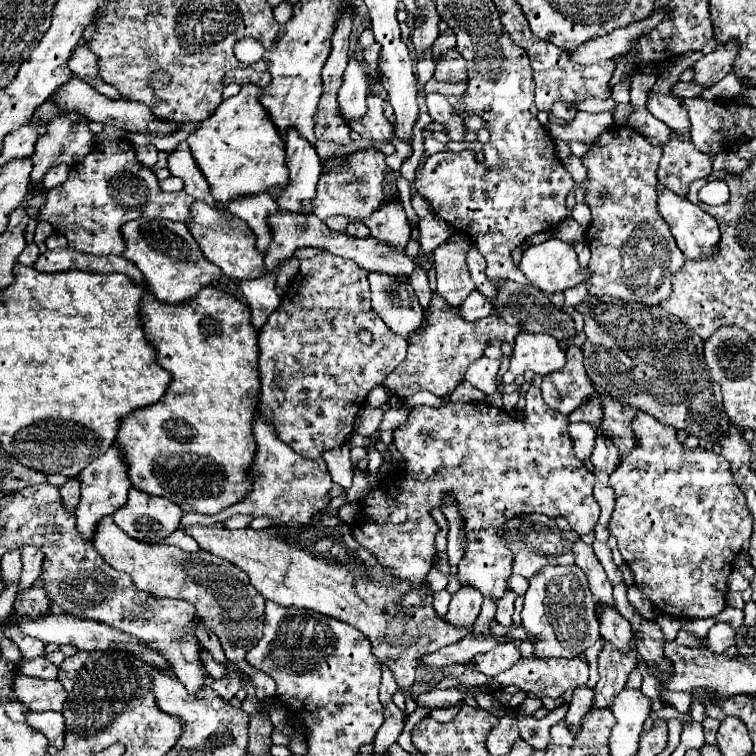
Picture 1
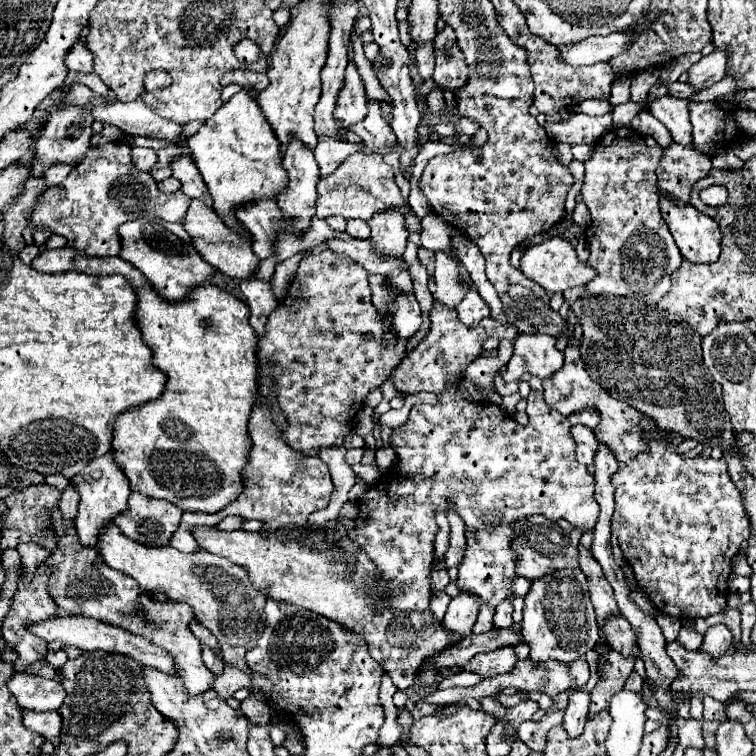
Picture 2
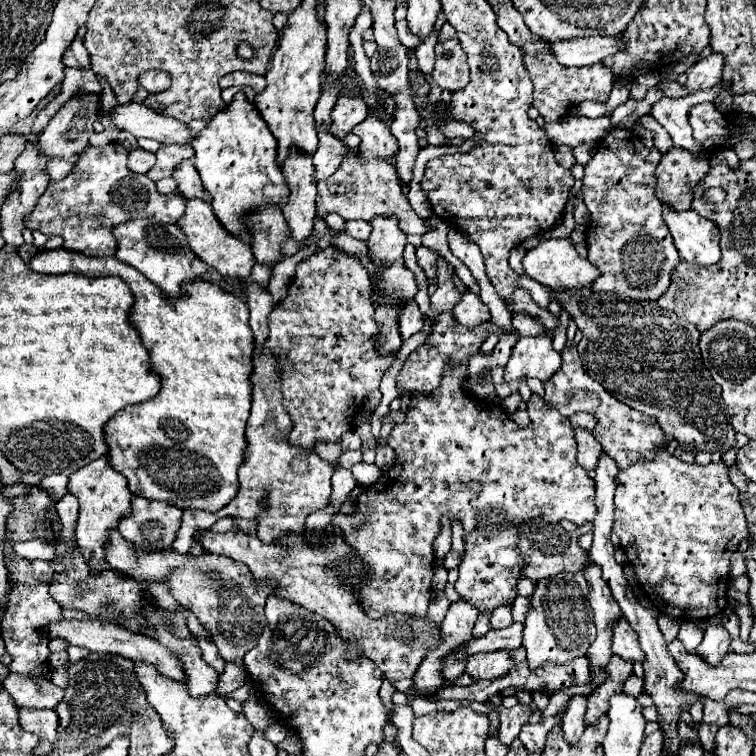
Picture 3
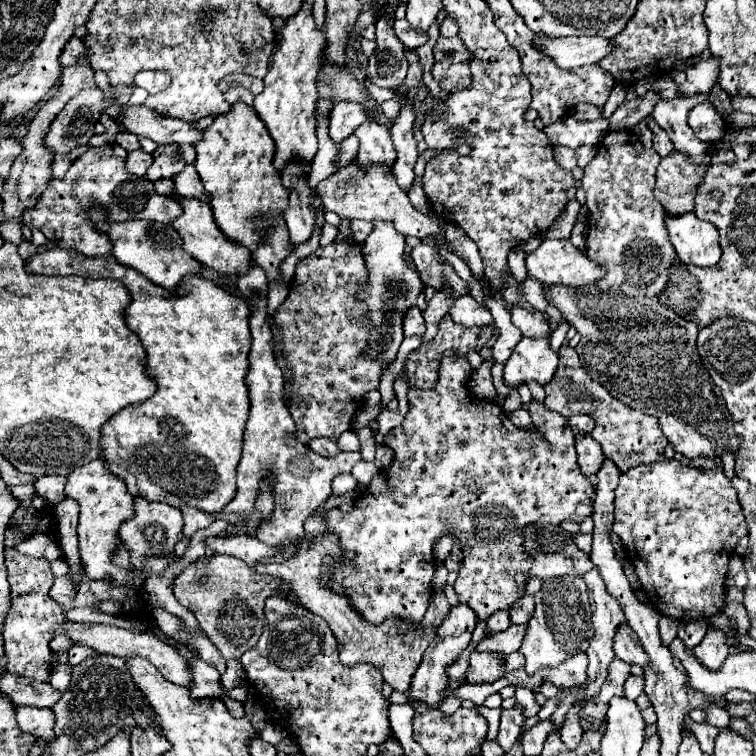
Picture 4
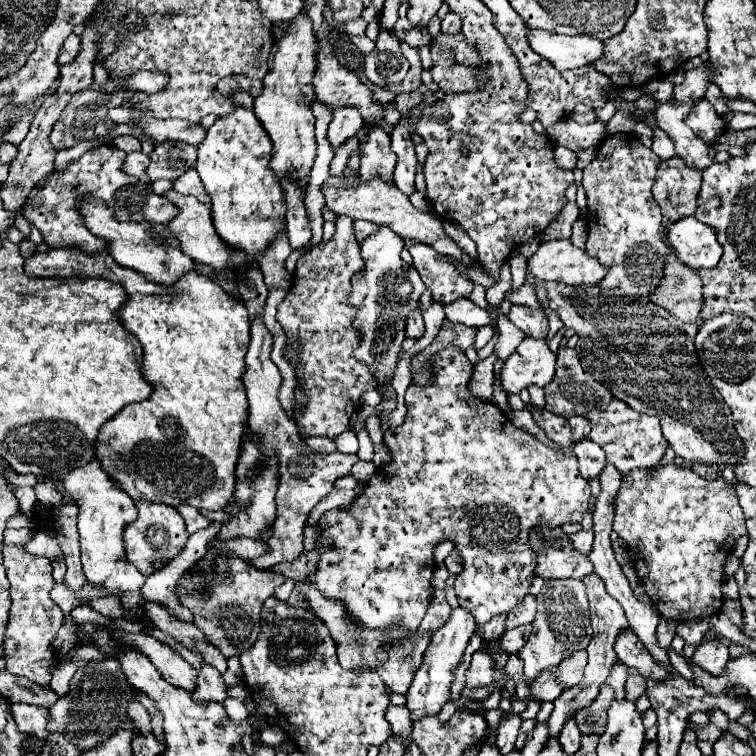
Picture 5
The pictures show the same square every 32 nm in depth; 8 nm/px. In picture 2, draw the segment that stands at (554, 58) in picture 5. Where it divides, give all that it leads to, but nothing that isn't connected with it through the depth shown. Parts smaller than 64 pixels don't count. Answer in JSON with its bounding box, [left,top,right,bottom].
[556,32,630,66]

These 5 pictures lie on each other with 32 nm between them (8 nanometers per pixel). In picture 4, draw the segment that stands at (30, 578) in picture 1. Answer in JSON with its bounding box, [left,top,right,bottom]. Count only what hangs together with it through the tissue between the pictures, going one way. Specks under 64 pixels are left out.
[16,534,62,560]

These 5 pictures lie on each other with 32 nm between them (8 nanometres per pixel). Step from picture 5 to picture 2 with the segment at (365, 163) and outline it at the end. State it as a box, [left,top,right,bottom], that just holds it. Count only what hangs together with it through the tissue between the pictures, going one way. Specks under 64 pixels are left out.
[350,100,396,154]

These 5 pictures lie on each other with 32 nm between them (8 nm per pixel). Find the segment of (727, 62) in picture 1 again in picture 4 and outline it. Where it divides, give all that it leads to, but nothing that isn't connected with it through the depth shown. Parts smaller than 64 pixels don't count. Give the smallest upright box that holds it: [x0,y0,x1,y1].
[678,58,720,96]

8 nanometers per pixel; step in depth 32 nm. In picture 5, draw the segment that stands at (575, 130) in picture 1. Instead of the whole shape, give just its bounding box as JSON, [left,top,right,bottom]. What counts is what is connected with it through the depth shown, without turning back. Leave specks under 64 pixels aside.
[546,118,606,152]

